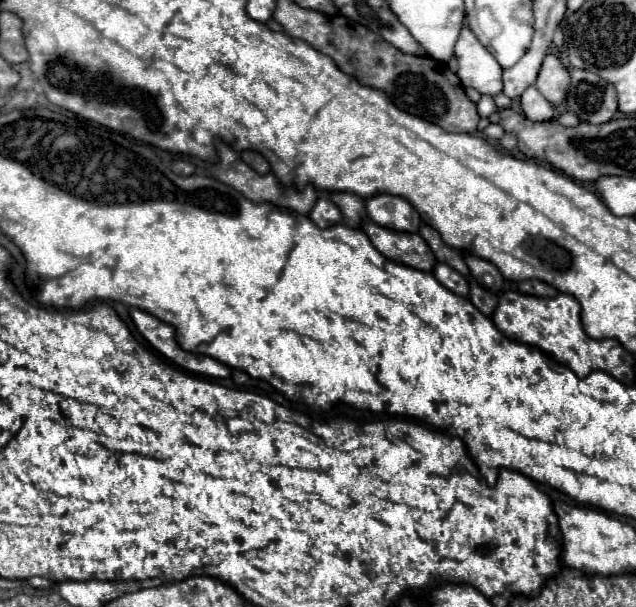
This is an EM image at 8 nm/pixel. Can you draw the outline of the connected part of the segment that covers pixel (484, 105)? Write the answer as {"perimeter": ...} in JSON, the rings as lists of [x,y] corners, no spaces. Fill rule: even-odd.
{"perimeter":[[[481,96],[481,100],[477,102],[477,110],[479,110],[479,116],[481,118],[487,118],[489,114],[495,112],[495,102],[491,96]]]}

